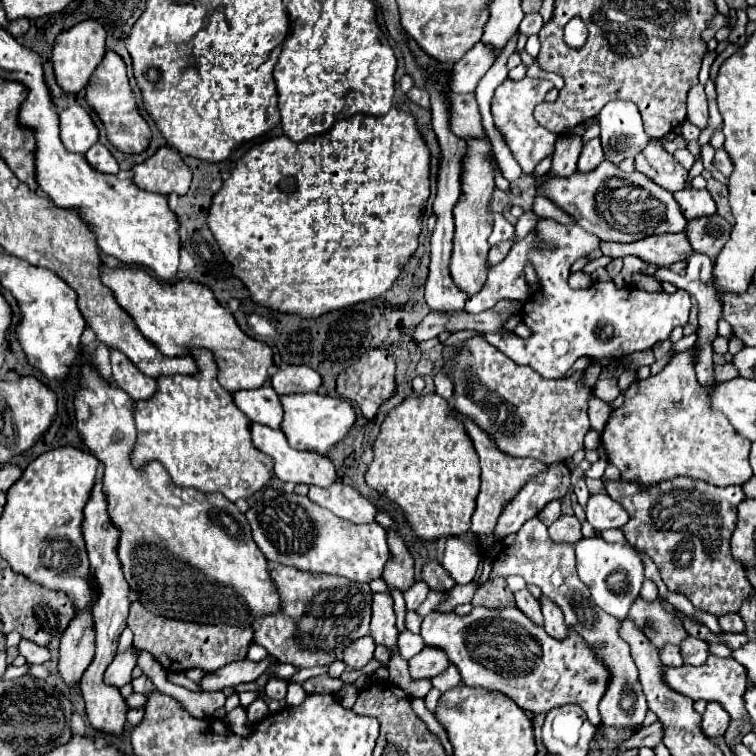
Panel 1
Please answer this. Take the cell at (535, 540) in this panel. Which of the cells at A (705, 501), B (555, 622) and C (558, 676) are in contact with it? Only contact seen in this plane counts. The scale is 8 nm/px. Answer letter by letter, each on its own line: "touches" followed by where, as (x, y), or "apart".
A: apart
B: touches (558, 607)
C: touches (602, 661)

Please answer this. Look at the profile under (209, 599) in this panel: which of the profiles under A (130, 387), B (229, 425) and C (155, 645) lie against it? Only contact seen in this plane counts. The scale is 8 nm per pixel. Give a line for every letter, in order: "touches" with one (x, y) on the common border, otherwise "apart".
A: touches (127, 394)
B: touches (168, 470)
C: touches (189, 621)

